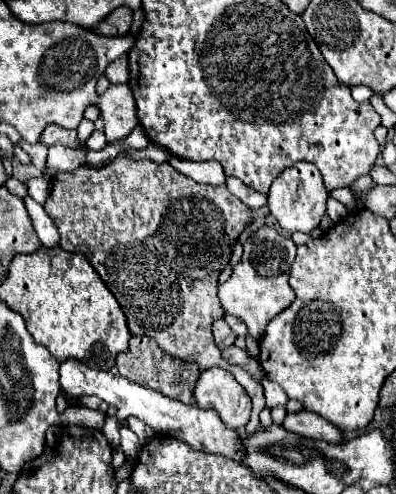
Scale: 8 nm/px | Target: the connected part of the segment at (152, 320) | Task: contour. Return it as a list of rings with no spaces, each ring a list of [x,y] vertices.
[[[125,154],[101,168],[79,166],[73,172],[57,172],[51,186],[43,208],[59,230],[59,246],[65,252],[87,254],[87,260],[123,308],[129,332],[153,338],[165,354],[193,362],[201,370],[219,366],[233,372],[235,366],[223,360],[213,340],[211,324],[225,314],[217,298],[217,276],[227,266],[237,238],[249,226],[251,208],[225,186],[199,184],[175,168],[157,168],[149,160],[131,160]]]

